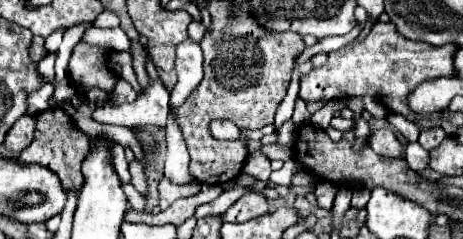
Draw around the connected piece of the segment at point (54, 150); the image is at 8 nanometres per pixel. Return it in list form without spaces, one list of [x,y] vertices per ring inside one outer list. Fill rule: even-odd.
[[[46,109],[36,115],[36,131],[30,147],[26,147],[20,153],[22,163],[40,163],[44,167],[50,167],[62,181],[64,189],[80,189],[82,185],[82,171],[80,163],[84,155],[88,153],[90,137],[78,129],[78,125],[70,119],[70,115],[62,109]]]

